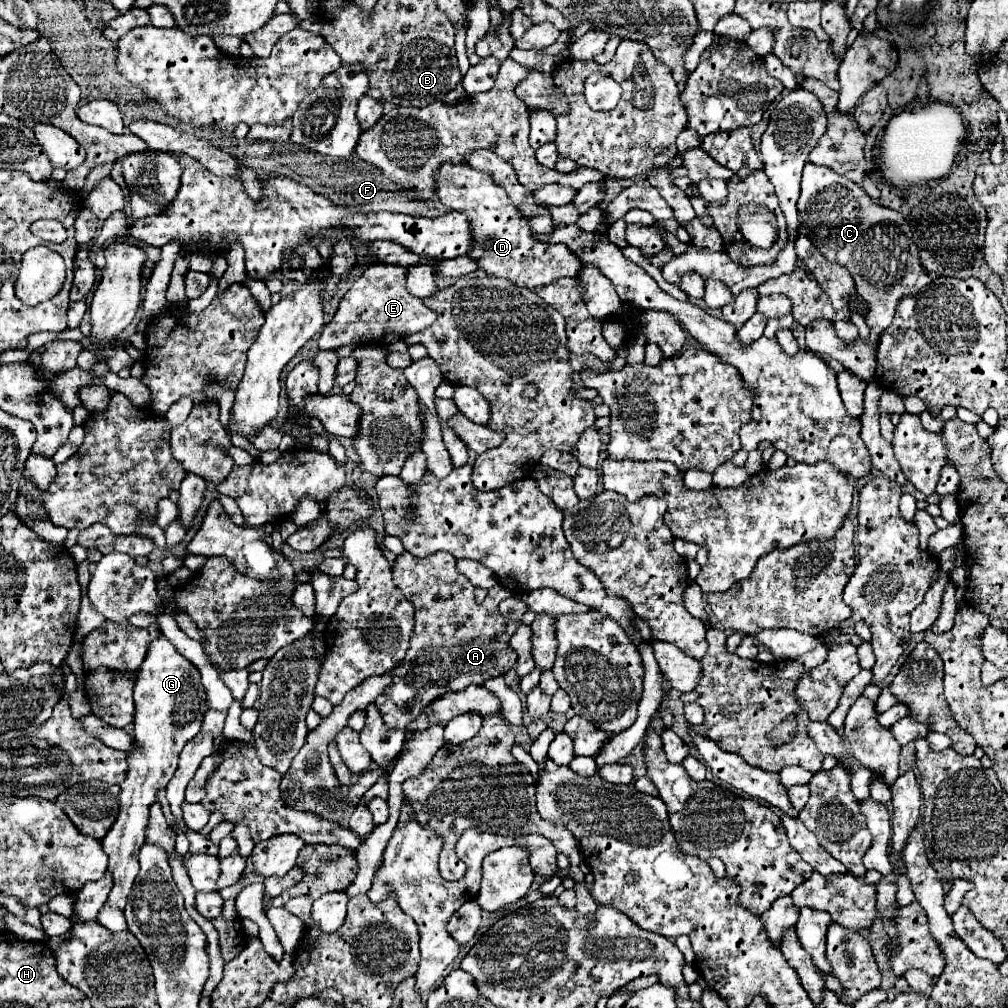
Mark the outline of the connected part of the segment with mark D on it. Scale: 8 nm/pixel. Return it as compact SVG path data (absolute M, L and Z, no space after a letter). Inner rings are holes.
M442 163L434 175L436 193L440 201L450 211L460 211L468 215L472 225L472 235L476 239L472 251L472 259L478 261L478 267L494 277L506 277L520 287L534 289L538 285L554 283L562 277L580 275L580 259L568 251L564 245L546 245L532 239L530 225L522 219L512 205L506 191L492 179L488 171L476 171L468 163Z

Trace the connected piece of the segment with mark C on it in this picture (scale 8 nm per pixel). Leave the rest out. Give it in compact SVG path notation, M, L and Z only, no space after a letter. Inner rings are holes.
M806 163L802 173L798 215L800 233L808 235L828 261L848 267L858 295L870 303L866 323L870 327L870 339L878 341L882 331L892 323L898 301L916 295L930 283L928 273L920 265L910 223L902 213L874 203L860 185L836 175L830 167L818 167L814 163Z

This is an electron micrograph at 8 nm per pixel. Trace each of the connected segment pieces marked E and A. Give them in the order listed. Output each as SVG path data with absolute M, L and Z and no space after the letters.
M374 263L368 265L364 275L354 281L348 293L342 297L334 319L324 327L318 337L318 349L336 349L354 341L386 345L402 339L406 333L422 331L432 325L436 313L424 307L422 299L412 297L406 289L406 267Z
M404 551L392 569L394 585L404 593L404 597L414 605L414 631L408 647L408 655L392 669L392 683L384 689L384 695L376 699L376 707L380 709L380 715L390 729L404 729L408 723L412 723L420 711L438 699L444 693L450 691L464 691L468 685L484 685L484 681L504 675L516 665L516 651L510 647L510 637L518 629L520 623L514 623L506 619L498 611L498 603L506 597L504 595L492 595L502 593L498 589L490 589L484 603L474 601L474 585L462 577L456 571L456 559L448 553L434 553L430 557L414 557L408 551Z

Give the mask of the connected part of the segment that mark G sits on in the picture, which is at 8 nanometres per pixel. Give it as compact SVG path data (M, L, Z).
M158 635L146 651L146 659L138 669L134 701L134 739L138 751L128 753L130 769L126 781L120 785L120 813L102 841L102 847L110 857L110 871L114 877L108 903L120 909L124 909L126 897L140 869L138 853L146 841L148 809L156 803L156 793L172 779L182 747L198 735L204 713L208 711L206 691L200 683L200 671L188 659L184 659L184 655L180 655L164 635Z

